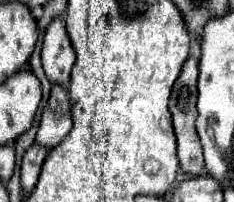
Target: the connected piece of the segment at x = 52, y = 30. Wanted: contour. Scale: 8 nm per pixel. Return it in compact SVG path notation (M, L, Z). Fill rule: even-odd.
M54 19L46 29L42 45L42 65L50 83L60 83L60 87L68 89L70 73L74 67L74 51L62 19Z

